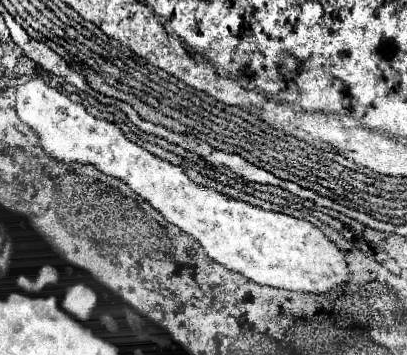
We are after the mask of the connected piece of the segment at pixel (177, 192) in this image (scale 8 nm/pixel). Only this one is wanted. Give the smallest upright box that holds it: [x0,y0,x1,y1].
[16,78,348,294]

